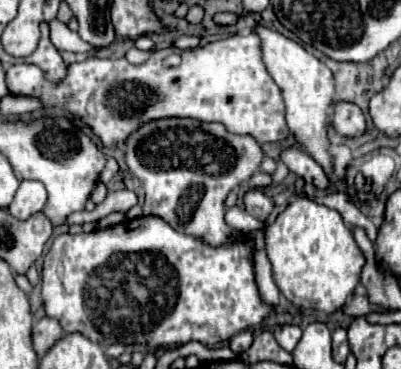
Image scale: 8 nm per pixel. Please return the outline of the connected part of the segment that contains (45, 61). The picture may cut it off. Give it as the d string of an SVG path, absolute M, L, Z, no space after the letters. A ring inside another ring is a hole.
M43 22L40 25L40 32L41 36L36 52L30 54L30 56L26 56L26 58L22 58L22 60L24 60L26 64L42 66L46 78L58 80L58 78L62 78L62 74L66 74L66 64L64 64L60 52L52 46L49 24Z

